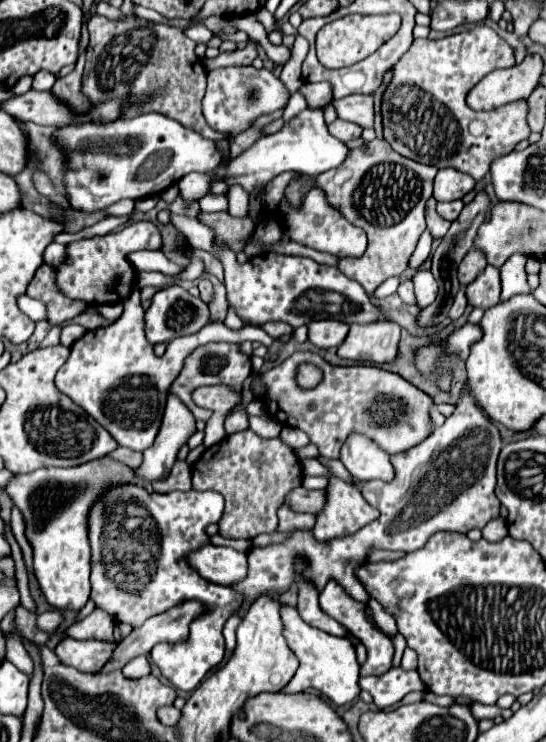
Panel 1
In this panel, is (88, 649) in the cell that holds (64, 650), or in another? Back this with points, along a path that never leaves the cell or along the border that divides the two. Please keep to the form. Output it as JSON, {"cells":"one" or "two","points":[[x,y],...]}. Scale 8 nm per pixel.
{"cells":"one","points":[[76,645]]}

